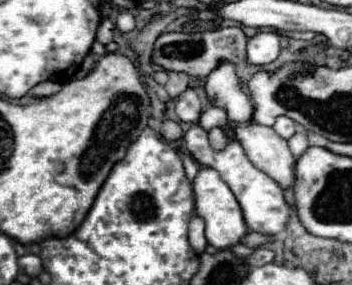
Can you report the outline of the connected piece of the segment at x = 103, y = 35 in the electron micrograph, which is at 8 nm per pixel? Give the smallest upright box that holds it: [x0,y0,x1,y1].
[96,18,114,44]

